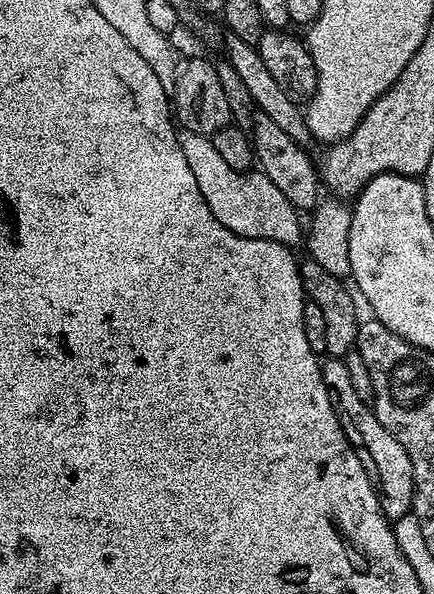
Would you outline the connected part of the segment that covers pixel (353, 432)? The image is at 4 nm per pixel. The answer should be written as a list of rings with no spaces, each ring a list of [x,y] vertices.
[[[327,357],[322,360],[321,366],[323,384],[329,393],[329,401],[335,405],[341,429],[349,445],[355,448],[357,457],[377,493],[377,501],[381,505],[383,515],[392,521],[399,519],[412,510],[411,502],[415,496],[413,461],[409,453],[405,453],[401,441],[397,441],[397,437],[393,437],[393,433],[389,433],[389,429],[385,429],[381,421],[377,421],[374,406],[361,401],[361,396],[349,377],[349,365],[346,358]]]

